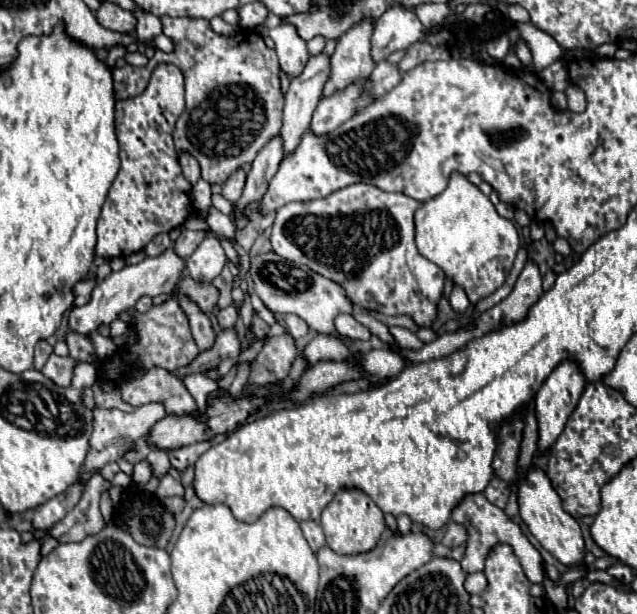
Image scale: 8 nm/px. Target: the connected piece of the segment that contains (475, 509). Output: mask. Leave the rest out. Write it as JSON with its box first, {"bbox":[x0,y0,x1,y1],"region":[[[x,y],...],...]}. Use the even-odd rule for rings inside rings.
{"bbox":[451,493,543,583],"region":[[[475,493],[475,495],[467,495],[455,509],[453,509],[453,515],[451,519],[459,525],[465,527],[467,531],[467,543],[465,543],[465,555],[461,559],[461,567],[463,571],[467,573],[477,573],[477,571],[483,571],[483,565],[485,565],[485,557],[489,553],[489,549],[497,543],[507,543],[513,547],[515,555],[519,557],[521,561],[521,567],[525,571],[525,575],[529,577],[531,583],[543,583],[543,559],[539,555],[539,551],[531,545],[531,541],[527,539],[527,535],[521,531],[521,527],[509,519],[505,515],[503,509],[495,507],[493,503],[489,503],[485,499],[485,495],[481,493]]]}

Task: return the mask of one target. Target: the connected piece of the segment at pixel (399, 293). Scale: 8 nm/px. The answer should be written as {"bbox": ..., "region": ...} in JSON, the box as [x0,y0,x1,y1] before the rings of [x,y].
{"bbox":[271,183,445,327],"region":[[[355,183],[351,187],[343,187],[335,193],[331,193],[329,197],[325,199],[313,199],[313,201],[305,201],[305,203],[287,203],[283,205],[279,211],[277,211],[277,217],[275,217],[275,223],[273,223],[273,231],[271,231],[271,245],[273,245],[273,251],[277,255],[281,255],[283,259],[291,261],[291,263],[299,263],[299,265],[307,265],[311,271],[339,283],[343,289],[345,289],[345,295],[351,299],[353,305],[361,305],[363,309],[373,309],[373,305],[377,307],[379,313],[383,315],[407,315],[411,317],[419,327],[431,327],[437,319],[437,307],[439,307],[439,299],[443,295],[443,283],[445,283],[445,275],[443,271],[431,263],[429,259],[425,259],[417,247],[415,247],[415,223],[413,223],[413,217],[415,217],[415,211],[421,207],[419,201],[403,195],[403,193],[387,193],[387,191],[381,191],[379,187],[375,185],[367,185],[367,183]]]}

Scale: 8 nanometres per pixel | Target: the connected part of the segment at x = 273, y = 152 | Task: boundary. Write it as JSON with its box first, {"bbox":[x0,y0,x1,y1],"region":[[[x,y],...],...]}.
{"bbox":[233,135,283,229],"region":[[[277,135],[255,157],[253,169],[247,175],[247,183],[243,187],[243,193],[233,203],[233,223],[237,229],[247,227],[249,217],[245,211],[249,205],[257,205],[259,199],[263,199],[271,179],[275,177],[275,171],[279,171],[281,159],[283,159],[283,149],[281,149],[281,137]]]}

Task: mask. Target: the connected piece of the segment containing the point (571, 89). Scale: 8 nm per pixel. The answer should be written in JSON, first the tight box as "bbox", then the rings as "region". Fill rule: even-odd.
{"bbox":[565,84,587,113],"region":[[[571,84],[565,91],[569,109],[575,113],[581,113],[587,107],[587,99],[584,92],[575,84]]]}

